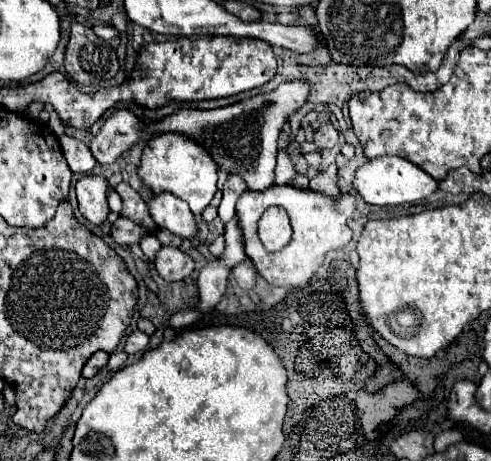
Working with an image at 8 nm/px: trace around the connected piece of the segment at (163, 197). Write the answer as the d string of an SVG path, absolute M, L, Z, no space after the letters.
M153 193L149 213L159 229L169 229L183 239L193 239L197 235L197 225L189 205L179 197L173 197L173 193Z

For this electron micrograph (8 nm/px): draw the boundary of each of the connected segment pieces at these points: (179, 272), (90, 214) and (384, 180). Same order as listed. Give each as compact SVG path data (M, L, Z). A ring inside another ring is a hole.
M163 245L159 251L157 251L157 259L155 259L155 269L157 273L173 283L173 281L183 281L185 277L189 277L195 269L195 263L193 259L183 253L179 247L173 247L173 245Z
M85 175L75 183L79 211L93 225L101 225L109 215L107 191L109 183L101 175Z
M377 157L367 161L363 167L359 167L355 171L355 179L353 179L353 187L357 191L357 195L361 195L361 199L367 205L401 205L401 203L411 203L423 197L429 197L437 187L439 181L429 177L423 169L419 169L417 165L405 161L403 157Z

